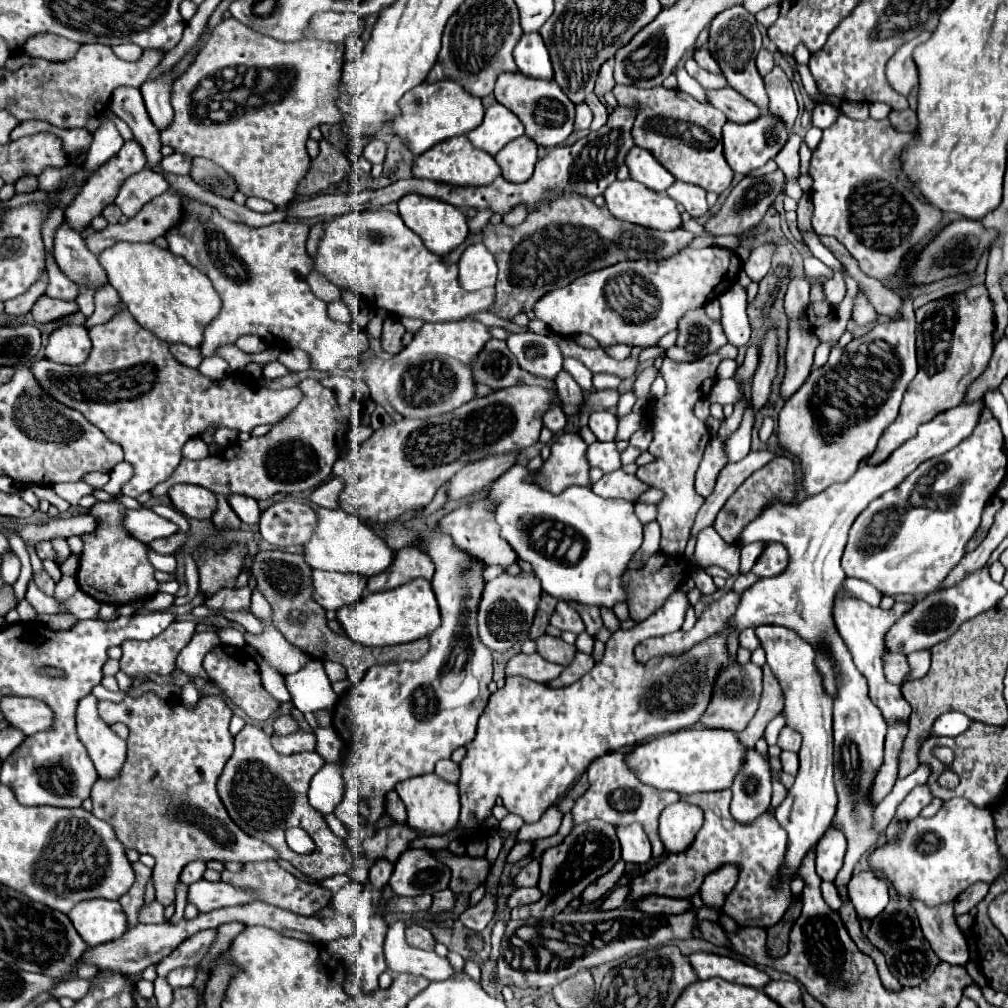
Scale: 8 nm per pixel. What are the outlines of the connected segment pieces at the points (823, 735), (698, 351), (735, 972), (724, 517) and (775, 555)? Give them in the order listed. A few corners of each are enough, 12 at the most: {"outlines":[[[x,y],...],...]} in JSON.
{"outlines":[[[757,626],[803,736],[799,772],[775,818],[795,876],[837,810],[833,698],[815,650],[785,626]],[[699,308],[681,318],[665,356],[691,362],[717,352],[727,338]],[[697,952],[691,966],[699,980],[727,982],[765,988],[763,970],[729,956]],[[775,458],[721,508],[713,528],[737,542],[773,500],[791,502],[795,466]],[[765,542],[753,566],[759,578],[777,576],[787,568],[787,548]]]}

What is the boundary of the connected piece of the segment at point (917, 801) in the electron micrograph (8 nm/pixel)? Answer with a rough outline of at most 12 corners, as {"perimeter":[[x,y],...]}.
{"perimeter":[[925,786],[913,788],[893,820],[911,822],[931,802]]}

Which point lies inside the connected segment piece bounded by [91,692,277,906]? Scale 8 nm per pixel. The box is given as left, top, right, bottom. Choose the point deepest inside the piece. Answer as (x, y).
(164, 802)

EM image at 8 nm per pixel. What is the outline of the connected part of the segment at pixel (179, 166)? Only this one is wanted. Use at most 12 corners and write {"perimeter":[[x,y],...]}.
{"perimeter":[[171,154],[161,160],[163,174],[185,176],[191,170],[191,158]]}

